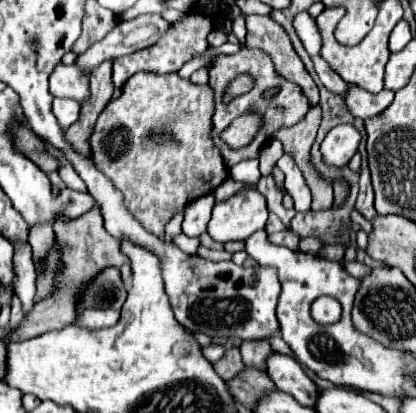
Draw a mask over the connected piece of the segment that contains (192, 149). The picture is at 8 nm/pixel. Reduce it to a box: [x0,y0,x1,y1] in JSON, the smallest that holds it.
[88,72,228,230]

